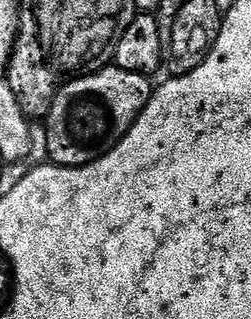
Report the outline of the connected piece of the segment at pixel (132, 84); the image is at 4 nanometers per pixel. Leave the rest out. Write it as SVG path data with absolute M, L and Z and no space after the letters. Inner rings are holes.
M107 66L85 74L75 75L62 85L52 102L52 110L44 118L46 130L46 151L49 159L61 168L79 168L91 164L104 152L116 147L128 134L128 130L136 122L136 118L146 109L152 95L151 81L145 76L129 72L117 66Z

